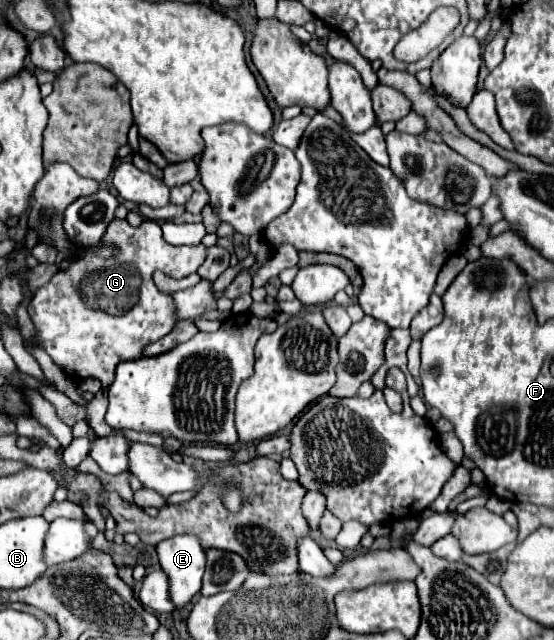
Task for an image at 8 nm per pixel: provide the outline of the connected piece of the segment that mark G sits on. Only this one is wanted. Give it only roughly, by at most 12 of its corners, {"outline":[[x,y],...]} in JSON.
{"outline":[[114,219],[36,291],[36,339],[66,375],[114,381],[176,323],[152,273],[208,247]]}

